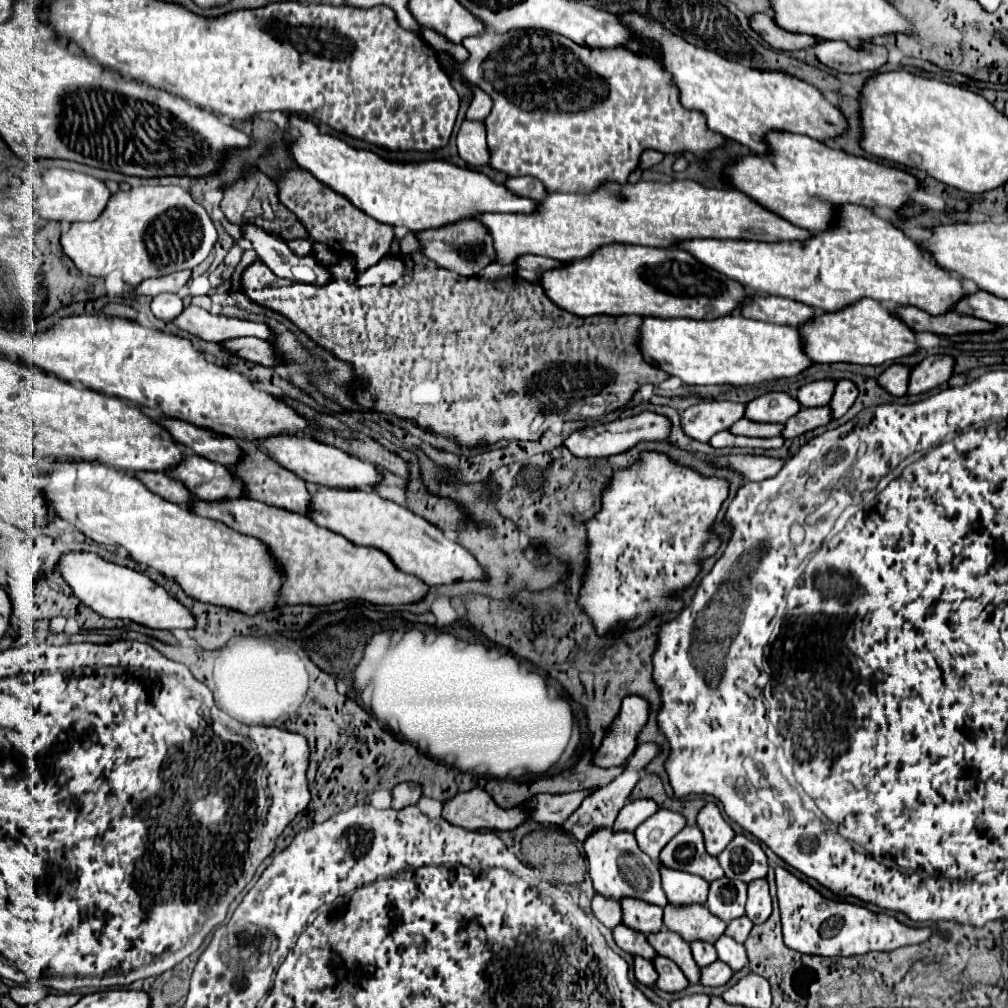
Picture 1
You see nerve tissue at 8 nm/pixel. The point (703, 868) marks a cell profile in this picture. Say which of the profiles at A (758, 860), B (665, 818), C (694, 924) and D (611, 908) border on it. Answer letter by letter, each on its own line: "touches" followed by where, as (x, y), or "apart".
A: touches (720, 865)
B: touches (670, 841)
C: apart
D: apart

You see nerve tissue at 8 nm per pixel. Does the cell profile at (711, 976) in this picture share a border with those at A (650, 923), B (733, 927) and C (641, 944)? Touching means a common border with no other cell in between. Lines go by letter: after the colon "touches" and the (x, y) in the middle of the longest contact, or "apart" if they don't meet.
A: apart
B: apart
C: apart

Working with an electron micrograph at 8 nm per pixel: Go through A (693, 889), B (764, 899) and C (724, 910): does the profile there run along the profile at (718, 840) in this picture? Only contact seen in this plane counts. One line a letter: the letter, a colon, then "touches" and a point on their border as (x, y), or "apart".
A: apart
B: apart
C: apart

